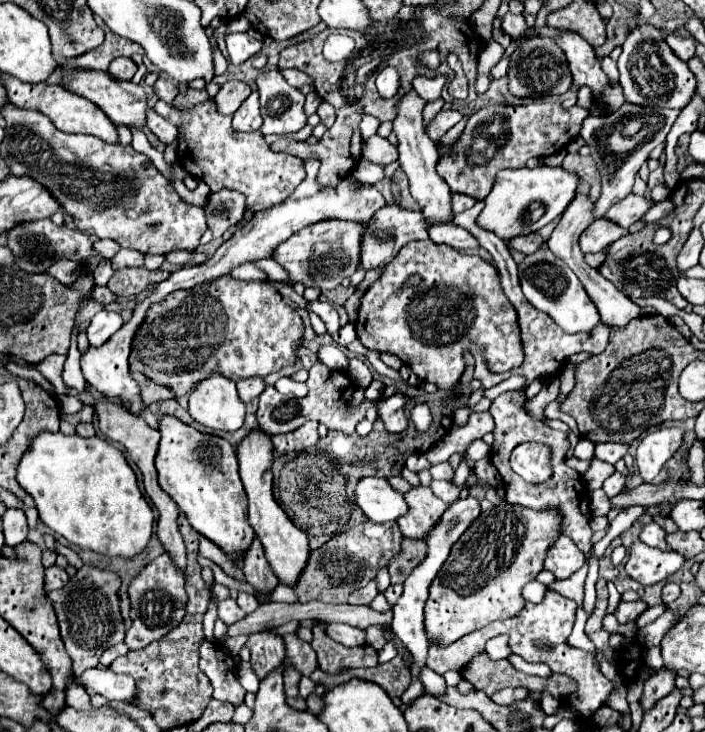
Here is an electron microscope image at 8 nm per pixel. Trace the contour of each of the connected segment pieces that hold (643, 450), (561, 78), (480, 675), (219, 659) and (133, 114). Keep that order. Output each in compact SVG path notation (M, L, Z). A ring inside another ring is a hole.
M661 427L649 433L637 447L637 467L643 483L651 483L659 471L663 469L665 461L679 449L683 439L683 431L677 427Z
M533 37L525 45L513 51L509 67L509 91L515 97L553 97L571 87L571 71L563 51L549 37Z
M487 655L475 657L465 669L459 671L463 679L467 679L477 689L485 691L487 695L493 695L499 689L505 687L527 687L529 691L543 691L547 687L547 679L543 677L529 677L521 675L511 667L509 661L491 661Z
M205 639L199 645L199 669L209 677L215 689L213 699L241 705L245 689L239 685L233 667L235 667L233 657L227 655L227 651L223 651L217 643Z
M67 71L67 89L93 101L97 107L105 111L105 115L115 125L127 125L127 127L143 127L145 125L145 89L141 85L135 85L133 81L119 81L109 75L109 71Z

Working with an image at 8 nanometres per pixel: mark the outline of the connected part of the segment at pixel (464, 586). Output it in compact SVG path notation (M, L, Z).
M503 503L499 507L493 507L491 511L483 511L463 533L463 537L453 545L449 559L443 563L439 575L431 583L429 599L425 603L425 633L429 643L443 647L447 643L455 643L457 639L479 627L485 627L487 623L499 617L501 619L515 617L525 605L525 599L521 595L523 587L529 581L533 581L537 573L543 569L545 553L559 537L559 523L561 517L553 509L531 511L519 505Z

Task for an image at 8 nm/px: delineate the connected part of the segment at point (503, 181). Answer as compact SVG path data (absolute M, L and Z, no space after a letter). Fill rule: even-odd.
M521 167L521 169L505 169L497 173L493 191L485 197L485 209L481 211L477 223L489 231L493 231L503 241L509 241L517 235L535 233L543 225L557 219L569 203L575 199L575 191L581 177L577 173L565 171L563 167Z

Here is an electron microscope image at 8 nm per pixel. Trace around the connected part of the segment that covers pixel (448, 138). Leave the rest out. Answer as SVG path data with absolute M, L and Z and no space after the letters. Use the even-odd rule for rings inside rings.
M464 116L463 119L454 127L452 127L439 141L437 142L437 148L441 147L441 145L447 145L449 143L454 143L464 130L469 116Z

